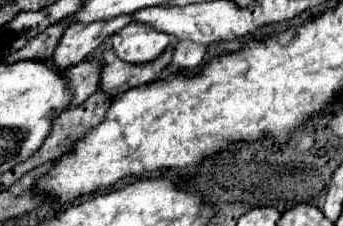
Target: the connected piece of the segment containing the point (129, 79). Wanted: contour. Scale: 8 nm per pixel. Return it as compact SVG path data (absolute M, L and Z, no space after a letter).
M176 42L170 44L160 58L148 64L126 64L118 60L112 50L108 50L108 62L102 66L100 72L100 92L106 92L106 96L118 96L130 88L150 84L158 76L158 72L162 72L170 64L174 46Z

